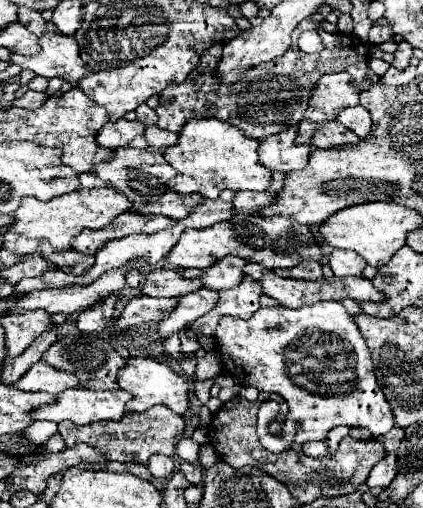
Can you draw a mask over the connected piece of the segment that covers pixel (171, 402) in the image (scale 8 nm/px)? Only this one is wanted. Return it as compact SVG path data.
M130 357L128 365L118 373L118 385L132 393L134 399L126 405L128 411L146 411L154 405L166 405L174 413L184 415L188 411L188 381L174 373L168 365L148 357Z

